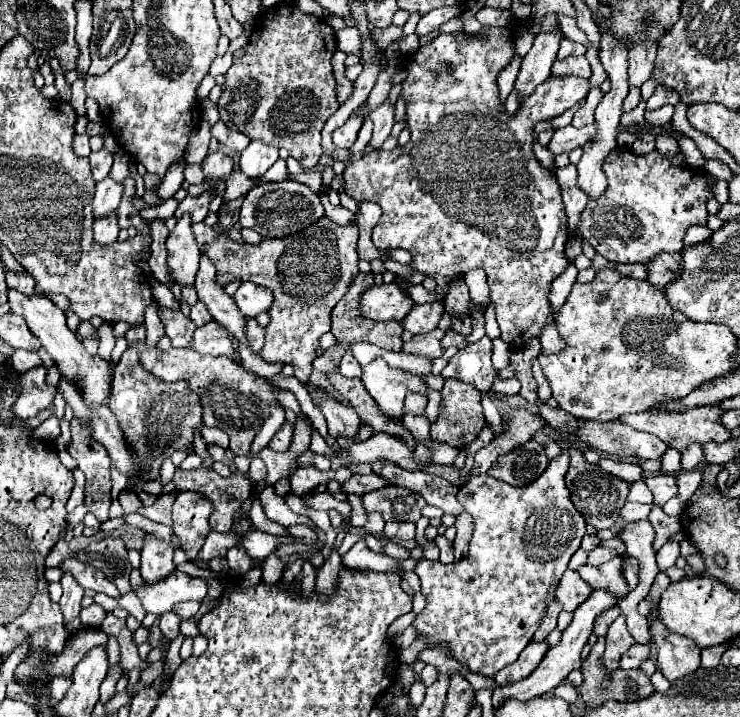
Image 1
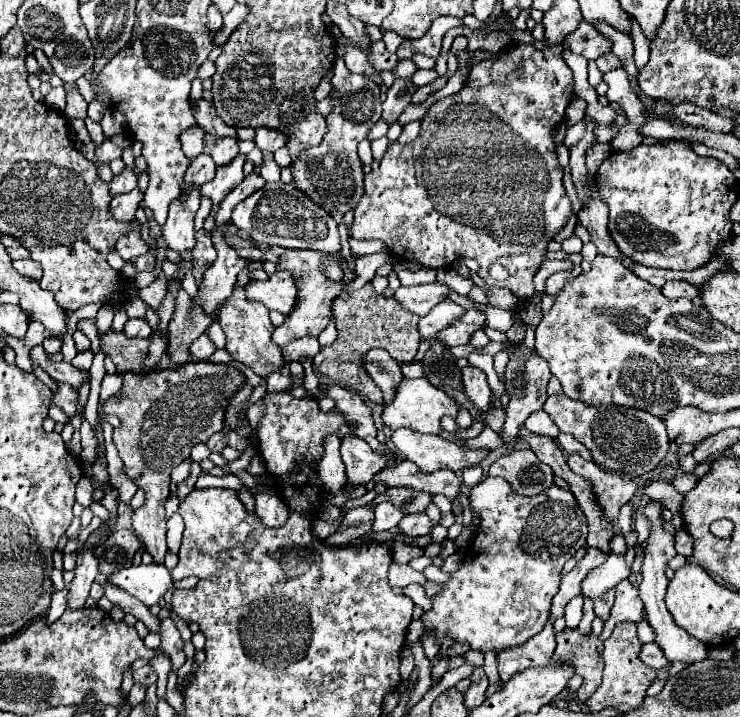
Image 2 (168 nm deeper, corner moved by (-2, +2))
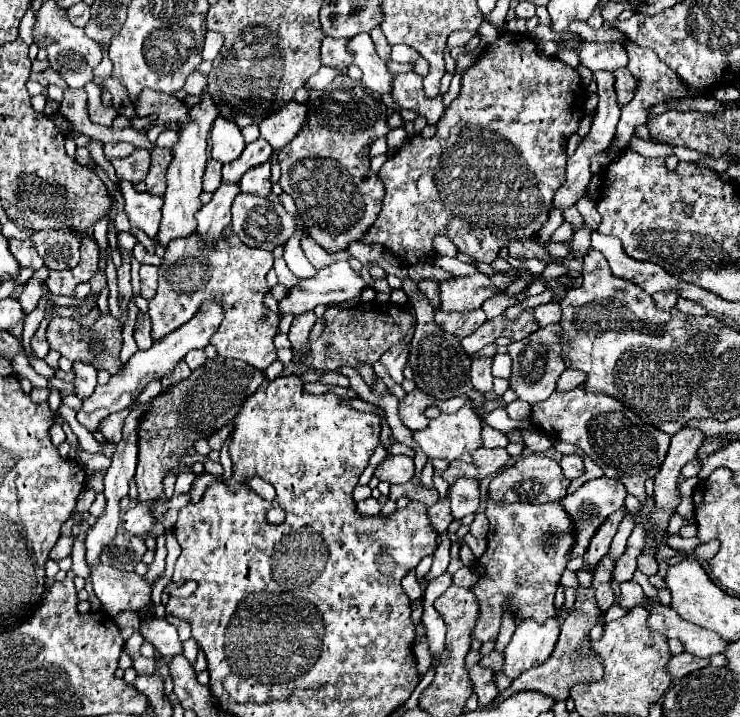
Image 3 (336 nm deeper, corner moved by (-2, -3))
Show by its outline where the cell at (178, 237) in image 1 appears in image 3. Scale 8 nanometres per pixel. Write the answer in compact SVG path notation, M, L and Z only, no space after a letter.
M204 91L202 93L202 103L194 105L190 109L192 123L182 125L180 141L172 147L174 159L172 159L172 163L168 167L168 175L166 175L168 189L166 189L166 195L164 195L162 225L160 225L160 231L158 231L158 243L162 247L166 247L172 239L190 237L196 231L196 217L194 215L202 207L202 201L200 201L202 175L204 175L204 167L206 167L206 159L208 159L208 155L206 155L206 137L208 137L208 131L212 129L212 123L216 119L216 115L218 115L218 109L210 101L208 91Z

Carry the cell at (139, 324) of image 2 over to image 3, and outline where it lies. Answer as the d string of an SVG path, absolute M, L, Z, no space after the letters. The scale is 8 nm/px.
M140 313L138 315L138 321L136 321L136 327L134 327L134 339L138 343L138 349L148 349L152 345L152 339L150 339L150 317Z

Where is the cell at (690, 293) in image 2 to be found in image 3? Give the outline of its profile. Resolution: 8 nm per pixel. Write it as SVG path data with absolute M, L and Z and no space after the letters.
M680 297L680 299L676 301L676 307L678 307L682 313L686 313L686 315L706 315L706 313L708 313L700 303L696 303L696 301L692 301L692 299L684 299L684 297Z

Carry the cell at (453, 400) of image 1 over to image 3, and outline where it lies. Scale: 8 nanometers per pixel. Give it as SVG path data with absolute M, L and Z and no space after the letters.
M486 357L486 359L482 359L482 361L472 363L472 371L470 371L474 389L480 391L480 393L484 393L484 395L486 395L488 391L492 391L492 379L494 379L494 377L492 377L490 367L492 367L492 359Z

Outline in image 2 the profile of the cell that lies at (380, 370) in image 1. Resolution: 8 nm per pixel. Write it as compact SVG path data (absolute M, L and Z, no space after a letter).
M404 378L398 386L396 398L392 400L392 404L384 406L384 412L382 412L384 424L390 430L410 428L410 430L418 430L422 434L436 434L436 436L442 432L442 426L440 426L442 416L456 418L458 416L458 404L450 396L446 396L446 392L430 386L430 382L426 378L414 378L414 380Z

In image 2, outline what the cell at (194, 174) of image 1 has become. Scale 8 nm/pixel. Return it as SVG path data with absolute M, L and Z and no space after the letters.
M200 154L196 160L192 160L192 164L190 164L184 180L186 180L188 184L194 182L194 184L202 186L202 184L210 182L210 180L214 178L214 174L216 174L216 164L214 164L214 160L212 160L208 154Z

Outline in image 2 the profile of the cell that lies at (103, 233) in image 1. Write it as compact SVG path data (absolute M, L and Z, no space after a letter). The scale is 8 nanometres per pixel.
M134 188L132 192L114 196L112 198L112 204L110 204L112 216L116 220L122 220L122 222L134 220L134 214L136 214L136 210L140 206L140 200L142 200L142 190L140 188Z

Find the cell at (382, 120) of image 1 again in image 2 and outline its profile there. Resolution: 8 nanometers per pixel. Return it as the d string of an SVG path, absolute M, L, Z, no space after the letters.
M396 78L394 84L388 88L388 98L384 102L382 118L388 124L394 124L398 120L398 116L402 114L402 110L410 104L414 92L416 92L416 86L410 78Z

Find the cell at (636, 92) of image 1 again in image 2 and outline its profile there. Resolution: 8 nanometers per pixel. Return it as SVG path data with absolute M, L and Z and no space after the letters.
M634 17L631 30L631 37L633 39L633 45L634 45L634 61L635 65L638 68L638 72L642 70L642 68L648 63L649 56L650 56L650 48L649 48L649 42L646 40L640 26L638 23L636 23L636 20Z

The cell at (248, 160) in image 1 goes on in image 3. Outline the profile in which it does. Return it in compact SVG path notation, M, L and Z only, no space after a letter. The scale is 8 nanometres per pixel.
M296 101L286 103L278 115L270 115L270 119L264 119L260 127L260 135L274 147L282 149L286 143L290 143L302 129L302 121L308 115L308 107Z

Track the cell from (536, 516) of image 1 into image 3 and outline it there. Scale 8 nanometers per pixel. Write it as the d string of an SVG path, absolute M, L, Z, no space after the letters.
M486 497L484 513L494 533L488 537L482 557L478 557L474 563L478 581L472 587L472 593L476 595L480 613L472 627L472 639L478 639L480 643L498 639L504 603L508 603L510 617L516 625L526 619L540 625L550 617L556 617L554 593L566 569L568 555L576 543L574 521L560 503L500 503Z

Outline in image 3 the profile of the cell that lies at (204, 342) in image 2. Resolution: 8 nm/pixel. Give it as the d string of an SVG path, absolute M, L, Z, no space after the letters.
M194 349L194 351L190 351L190 353L186 355L184 361L188 363L190 369L202 367L202 363L206 363L206 353L204 353L204 349Z

